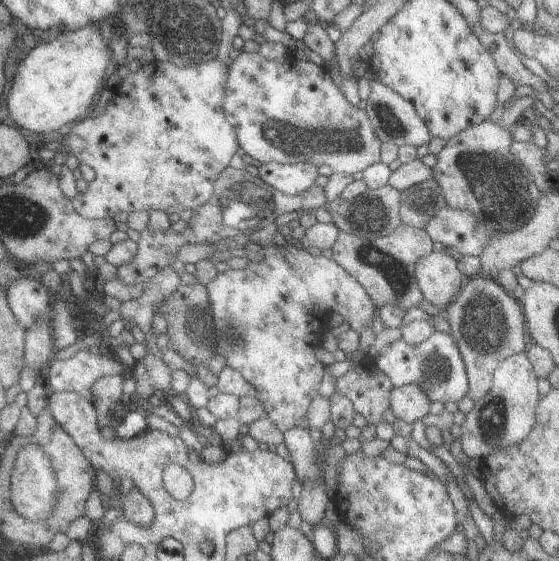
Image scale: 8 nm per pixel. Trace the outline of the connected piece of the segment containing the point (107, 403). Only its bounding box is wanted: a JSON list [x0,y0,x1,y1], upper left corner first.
[90,374,123,426]

